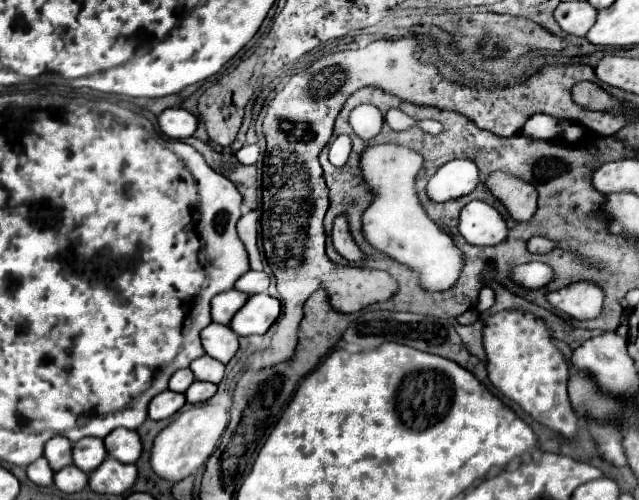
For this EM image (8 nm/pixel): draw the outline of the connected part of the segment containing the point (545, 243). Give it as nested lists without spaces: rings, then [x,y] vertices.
[[[540,236],[532,237],[527,243],[528,250],[534,254],[548,253],[549,249],[552,250],[555,247],[554,242]]]

